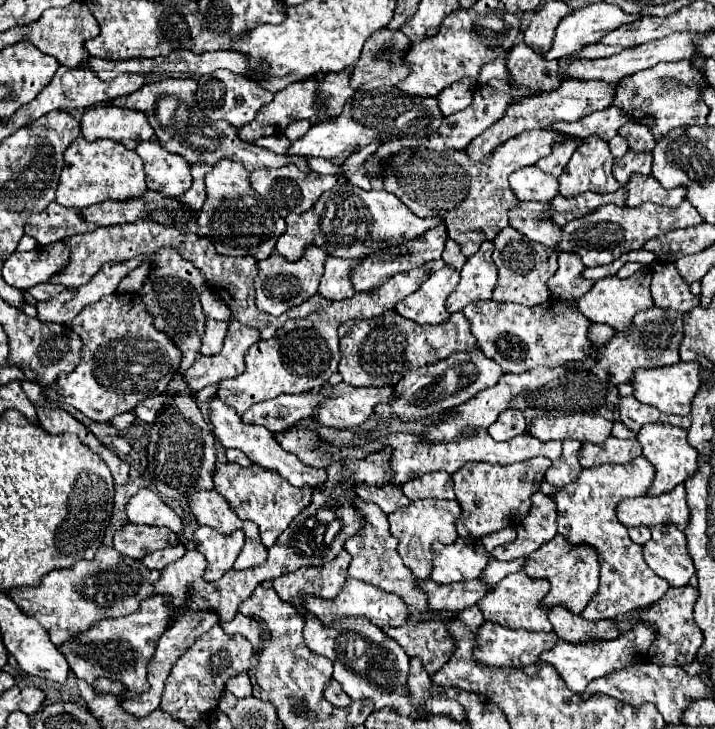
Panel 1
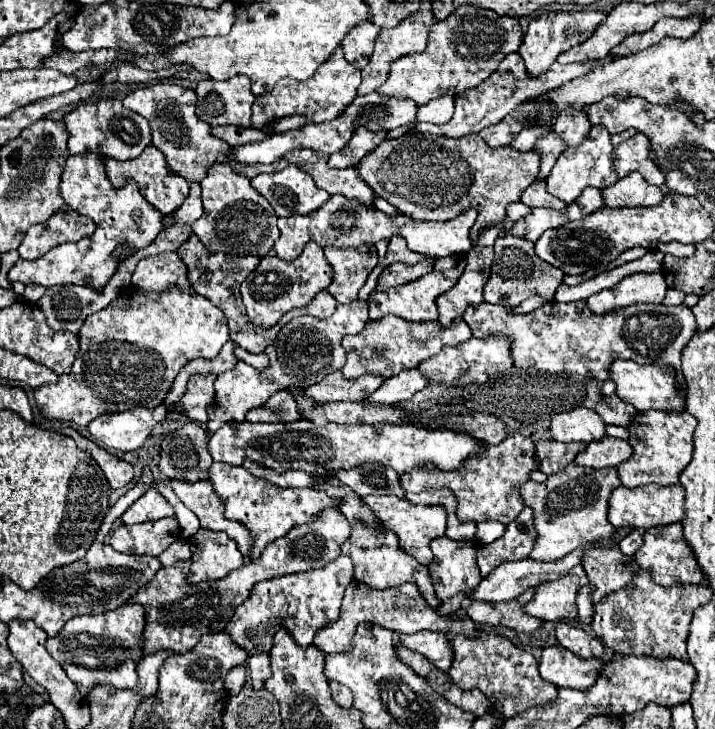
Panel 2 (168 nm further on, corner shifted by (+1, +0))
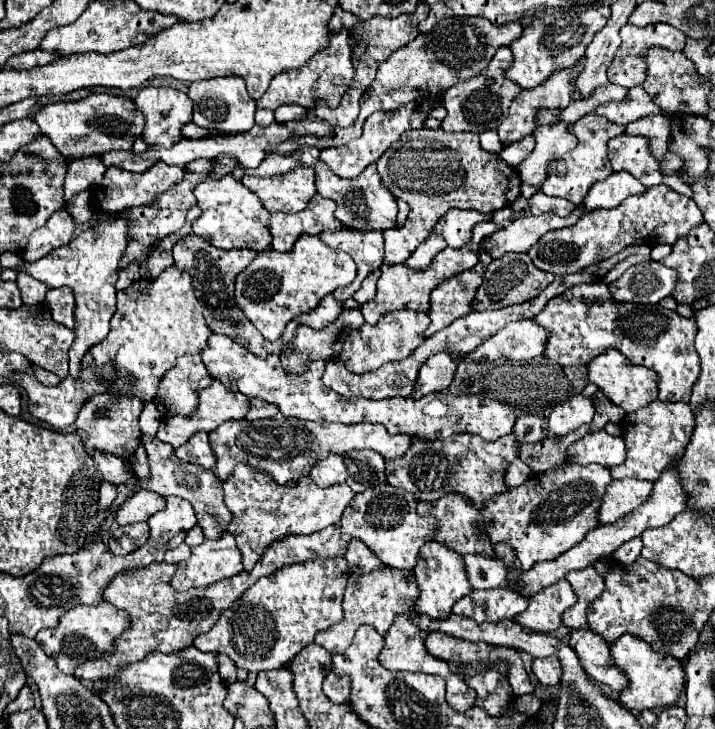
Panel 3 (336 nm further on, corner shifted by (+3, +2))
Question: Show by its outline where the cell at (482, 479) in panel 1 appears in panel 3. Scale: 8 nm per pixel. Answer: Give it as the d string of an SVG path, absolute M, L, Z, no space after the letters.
M456 434L444 440L422 440L412 442L408 454L388 462L388 482L392 486L404 488L416 496L416 500L432 502L448 492L462 494L468 498L476 510L484 510L486 502L502 494L506 488L506 470L520 456L520 444L514 434L502 436L496 442L486 442L474 434Z

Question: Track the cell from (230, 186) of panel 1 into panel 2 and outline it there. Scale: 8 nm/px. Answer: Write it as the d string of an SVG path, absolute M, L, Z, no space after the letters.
M214 164L210 168L210 172L206 174L206 180L200 182L202 186L202 204L204 204L204 214L202 218L198 218L194 224L192 224L192 230L194 234L202 240L202 244L206 248L210 248L212 252L226 252L226 254L238 254L238 256L266 256L274 242L278 240L280 236L280 230L276 226L276 214L274 210L270 208L270 204L262 198L262 194L258 194L252 186L250 186L250 180L242 174L236 174L228 164Z

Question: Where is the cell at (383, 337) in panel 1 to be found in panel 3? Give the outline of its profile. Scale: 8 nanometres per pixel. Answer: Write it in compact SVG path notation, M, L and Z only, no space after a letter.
M390 312L380 316L378 324L364 324L356 330L352 330L352 334L348 334L344 348L340 352L340 360L344 362L344 366L354 372L354 374L364 374L364 372L372 372L376 368L380 368L382 364L388 362L398 362L408 358L422 342L424 342L424 330L430 326L430 318L424 312Z

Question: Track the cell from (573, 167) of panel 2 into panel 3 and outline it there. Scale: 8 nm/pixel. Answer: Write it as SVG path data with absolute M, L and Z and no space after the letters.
M586 114L584 118L580 118L574 126L572 132L578 138L578 146L570 152L566 152L562 158L552 160L550 164L550 174L546 178L546 182L542 184L544 194L548 196L558 196L558 198L566 198L572 204L582 204L586 192L590 190L592 184L606 180L612 174L610 168L610 160L608 160L608 152L606 152L606 144L610 138L618 136L624 132L622 126L616 126L612 122L606 122L606 118L596 116L596 114Z

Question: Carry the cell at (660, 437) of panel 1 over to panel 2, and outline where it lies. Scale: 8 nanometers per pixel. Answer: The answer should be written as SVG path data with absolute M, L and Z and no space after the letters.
M648 410L648 412L640 412L632 418L630 422L630 444L634 448L634 454L630 456L630 460L622 462L618 466L618 478L624 486L628 488L636 488L642 484L662 484L662 486L670 486L670 484L678 484L678 476L680 472L688 466L690 458L692 458L692 434L696 428L696 420L692 414L684 412L660 412L660 410Z

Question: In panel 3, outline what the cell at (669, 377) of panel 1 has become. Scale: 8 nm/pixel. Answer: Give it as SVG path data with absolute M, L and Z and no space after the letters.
M610 348L604 354L596 356L590 364L588 364L588 378L590 382L594 382L614 404L618 404L620 408L624 408L626 412L634 412L642 406L648 406L650 402L654 402L658 398L658 374L646 366L638 366L638 364L630 364L628 358L616 350Z

